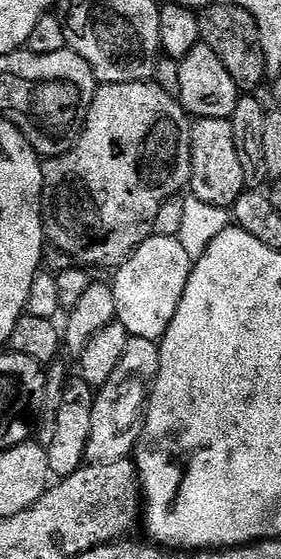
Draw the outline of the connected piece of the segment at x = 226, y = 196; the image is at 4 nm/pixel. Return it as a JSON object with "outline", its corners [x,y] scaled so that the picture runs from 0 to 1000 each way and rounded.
{"outline":[[[705,211],[680,224],[680,320],[673,343],[744,369],[833,374],[843,354],[879,336],[858,290],[843,284],[843,254],[829,254],[829,225],[819,215]]]}

